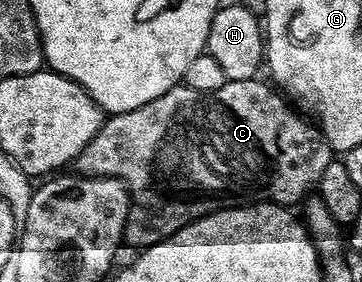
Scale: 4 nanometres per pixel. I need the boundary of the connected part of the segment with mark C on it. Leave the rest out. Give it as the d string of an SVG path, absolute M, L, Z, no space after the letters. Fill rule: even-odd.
M262 79L226 81L224 87L211 93L194 93L185 87L175 87L160 95L160 99L144 103L144 107L115 113L103 120L100 131L96 131L72 165L83 177L115 177L124 182L130 193L124 234L127 246L135 245L138 251L146 249L219 209L251 203L294 207L317 186L320 175L324 175L324 167L328 167L332 159L331 147L317 124L295 111L277 88L267 85Z

